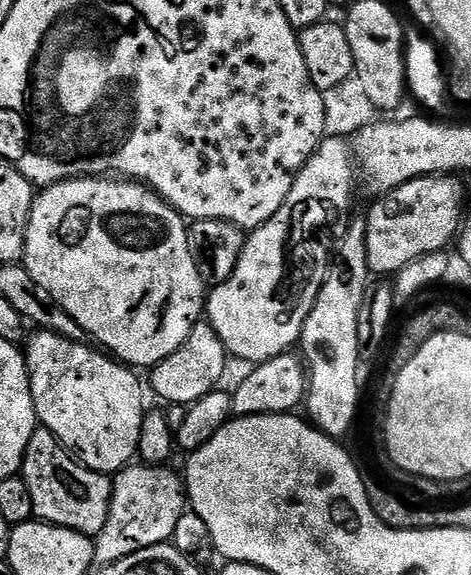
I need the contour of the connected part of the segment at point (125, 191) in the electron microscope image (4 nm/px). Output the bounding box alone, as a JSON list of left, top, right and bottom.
[22,176,205,368]

